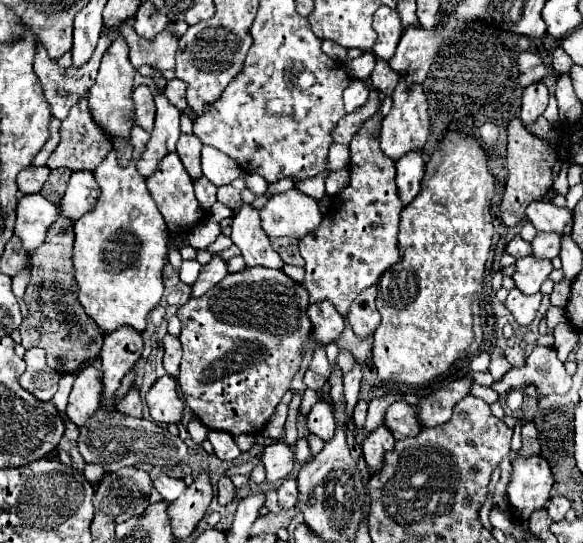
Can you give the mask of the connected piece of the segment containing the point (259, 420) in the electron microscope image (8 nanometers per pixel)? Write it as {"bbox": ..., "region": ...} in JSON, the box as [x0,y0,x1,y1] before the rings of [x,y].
{"bbox":[177,267,313,435],"region":[[[251,267],[239,273],[229,273],[203,297],[189,299],[179,307],[177,317],[181,321],[179,339],[183,345],[183,361],[177,379],[183,399],[207,429],[219,429],[231,435],[259,435],[265,429],[281,397],[291,389],[291,381],[307,351],[313,329],[311,319],[307,317],[307,307],[307,289],[287,277],[281,269],[267,267]]]}

